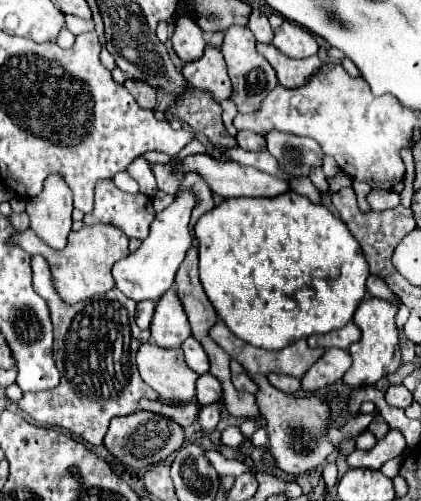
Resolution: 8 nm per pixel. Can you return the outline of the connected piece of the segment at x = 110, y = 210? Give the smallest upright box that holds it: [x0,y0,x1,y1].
[84,179,154,239]

